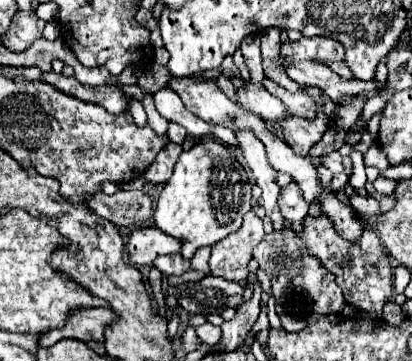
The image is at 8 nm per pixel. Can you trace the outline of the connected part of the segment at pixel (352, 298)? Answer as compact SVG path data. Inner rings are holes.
M322 214L318 218L306 216L304 220L304 232L300 238L306 242L308 250L332 272L336 274L336 282L344 292L346 304L354 306L356 310L362 310L372 320L382 318L384 304L394 296L394 272L390 266L390 258L386 256L386 250L376 234L376 230L364 222L364 234L358 242L344 242L334 234L334 228L330 228L328 218Z

